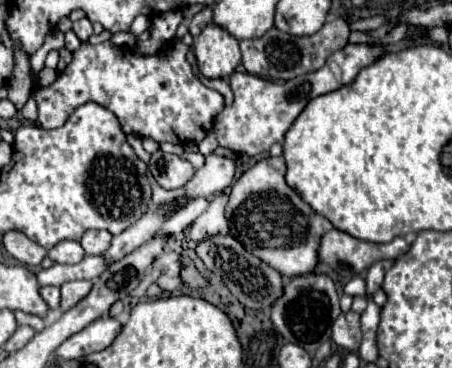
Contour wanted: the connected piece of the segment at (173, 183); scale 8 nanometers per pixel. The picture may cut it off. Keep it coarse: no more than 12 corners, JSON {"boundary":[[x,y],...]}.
{"boundary":[[156,151],[150,173],[164,189],[182,187],[194,167],[172,153]]}

